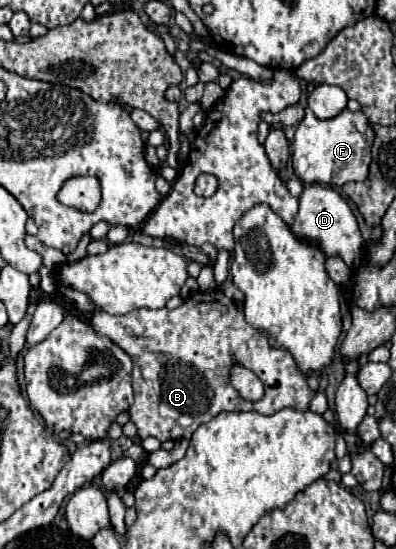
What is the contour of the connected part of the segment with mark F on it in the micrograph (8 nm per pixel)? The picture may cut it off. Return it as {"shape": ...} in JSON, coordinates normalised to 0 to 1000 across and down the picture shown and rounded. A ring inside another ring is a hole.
{"shape":[[[866,199],[851,213],[841,217],[801,217],[785,202],[770,206],[770,217],[750,228],[745,235],[745,253],[735,264],[735,297],[745,308],[745,319],[770,333],[770,337],[831,337],[831,341],[861,341],[866,333],[881,330],[917,330],[927,326],[932,297],[937,297],[937,253],[942,239],[932,231],[927,213],[902,202]]]}

